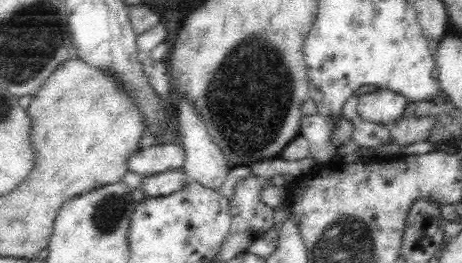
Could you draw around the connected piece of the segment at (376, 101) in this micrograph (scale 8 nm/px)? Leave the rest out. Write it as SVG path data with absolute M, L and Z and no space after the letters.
M376 89L358 96L357 113L361 120L392 126L402 118L410 100L388 89Z

